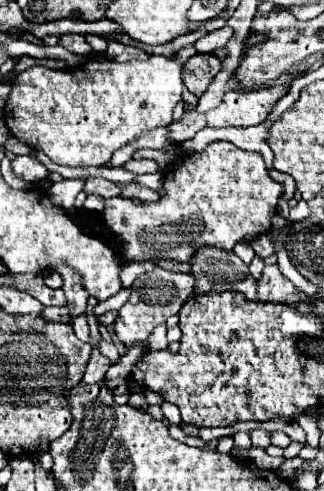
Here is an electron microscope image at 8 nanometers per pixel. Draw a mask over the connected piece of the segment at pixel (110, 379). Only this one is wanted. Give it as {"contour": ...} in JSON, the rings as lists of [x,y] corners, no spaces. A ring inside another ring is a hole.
{"contour":[[[133,346],[133,348],[129,348],[129,352],[127,352],[117,364],[111,364],[111,368],[109,368],[107,374],[105,374],[105,386],[107,386],[109,390],[113,390],[113,388],[117,388],[119,384],[129,382],[129,372],[131,372],[131,368],[141,360],[143,352],[145,352],[143,346]]]}

